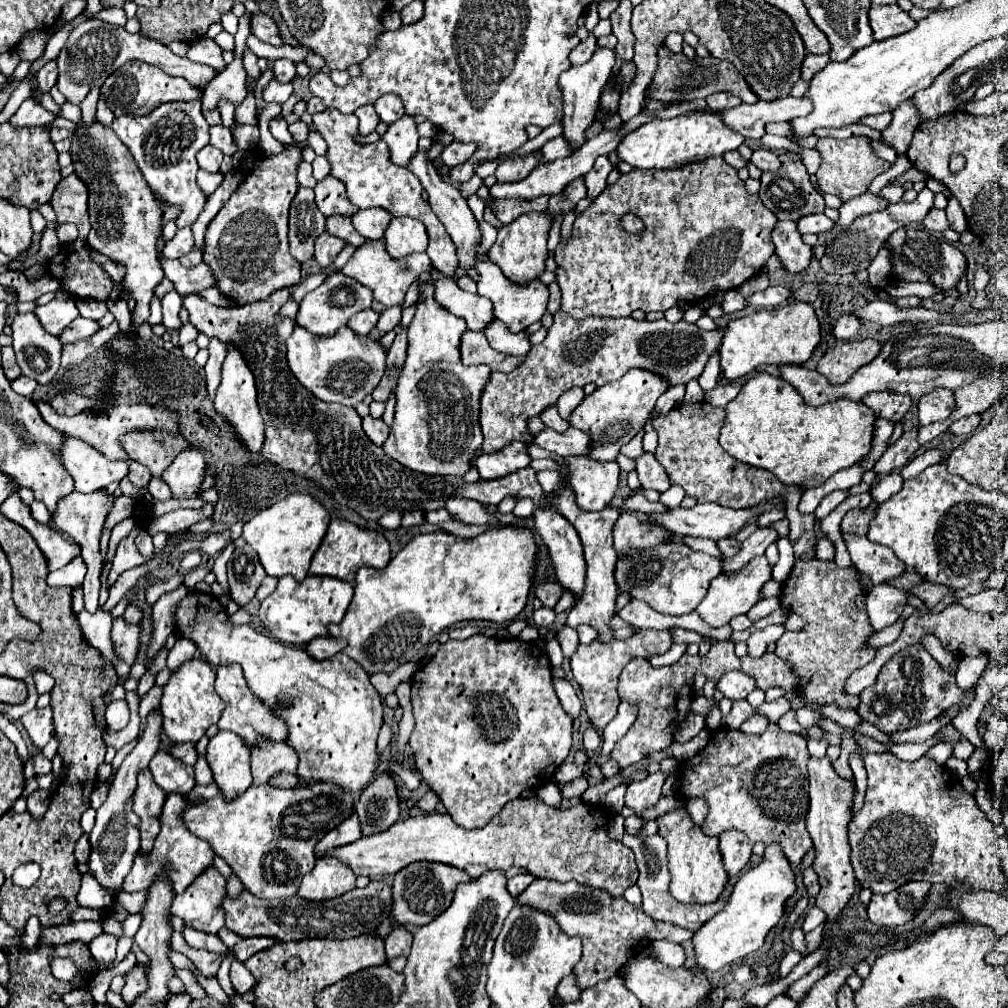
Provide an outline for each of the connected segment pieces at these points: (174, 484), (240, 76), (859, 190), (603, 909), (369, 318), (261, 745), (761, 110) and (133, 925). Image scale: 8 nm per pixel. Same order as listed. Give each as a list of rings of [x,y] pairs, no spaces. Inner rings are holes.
[[[189,448],[181,452],[173,464],[163,472],[175,500],[195,500],[205,480],[205,458],[201,450]]]
[[[251,2],[247,6],[247,16],[239,18],[239,30],[235,34],[233,62],[223,72],[219,72],[219,76],[205,88],[205,98],[201,102],[205,110],[217,110],[221,100],[239,106],[247,96],[247,90],[245,90],[247,72],[243,68],[243,52],[247,50],[245,40],[251,34],[251,28],[249,28],[251,12],[249,10],[251,10]]]
[[[853,136],[847,140],[821,138],[817,144],[817,150],[821,152],[821,158],[823,158],[821,168],[815,174],[821,184],[821,190],[825,194],[839,196],[843,202],[865,194],[869,190],[869,184],[873,182],[873,178],[879,176],[881,172],[887,172],[893,166],[887,160],[881,160],[871,152],[869,138],[865,138],[865,136]]]
[[[535,878],[517,898],[519,906],[529,906],[551,914],[555,922],[567,936],[577,936],[583,940],[583,956],[581,962],[575,966],[575,982],[579,990],[595,986],[599,980],[609,980],[619,972],[619,968],[631,960],[633,956],[641,954],[649,942],[667,938],[671,942],[685,942],[693,936],[691,930],[679,928],[675,924],[651,920],[641,908],[629,904],[625,898],[613,898],[603,890],[589,888],[577,882],[551,882]]]
[[[365,310],[365,312],[359,312],[357,316],[353,316],[349,320],[349,328],[361,336],[369,336],[371,330],[377,326],[377,320],[379,320],[379,312],[375,310]]]
[[[259,736],[251,744],[253,784],[269,782],[269,778],[279,770],[295,774],[295,770],[297,770],[295,750],[291,750],[285,742],[273,742],[267,736]]]
[[[785,96],[773,102],[757,102],[753,106],[749,104],[739,104],[733,110],[723,110],[723,122],[729,124],[733,130],[739,130],[747,138],[761,138],[763,136],[763,126],[767,122],[789,122],[797,116],[809,114],[811,112],[811,102],[803,98],[793,98]]]
[[[130,914],[122,922],[123,935],[129,938],[133,938],[139,929],[139,925],[142,921],[140,914]]]

